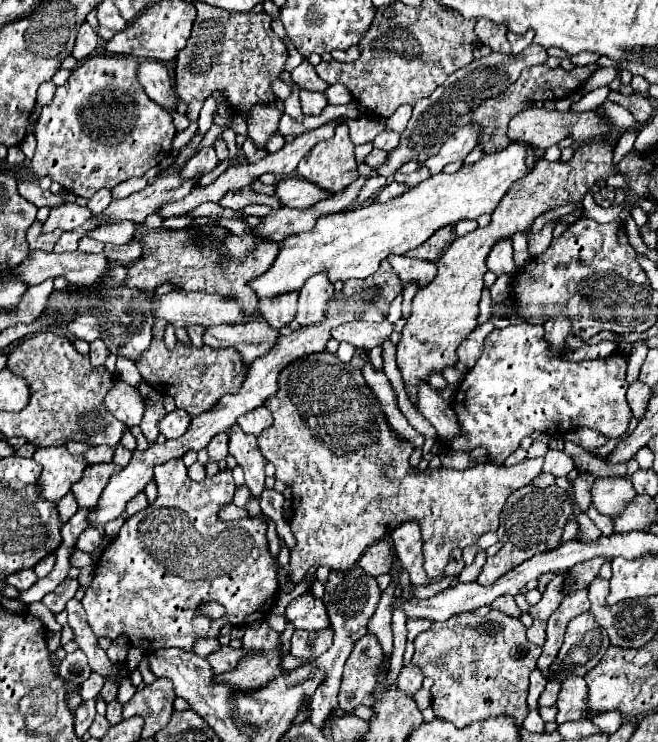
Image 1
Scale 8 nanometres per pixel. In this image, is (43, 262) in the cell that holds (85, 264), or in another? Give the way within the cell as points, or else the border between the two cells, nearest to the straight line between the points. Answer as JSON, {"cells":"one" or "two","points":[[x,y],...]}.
{"cells":"one","points":[[68,262]]}

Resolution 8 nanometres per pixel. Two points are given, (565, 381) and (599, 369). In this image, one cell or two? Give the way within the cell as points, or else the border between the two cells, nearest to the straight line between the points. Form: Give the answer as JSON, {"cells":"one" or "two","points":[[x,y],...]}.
{"cells":"one","points":[[583,379]]}

